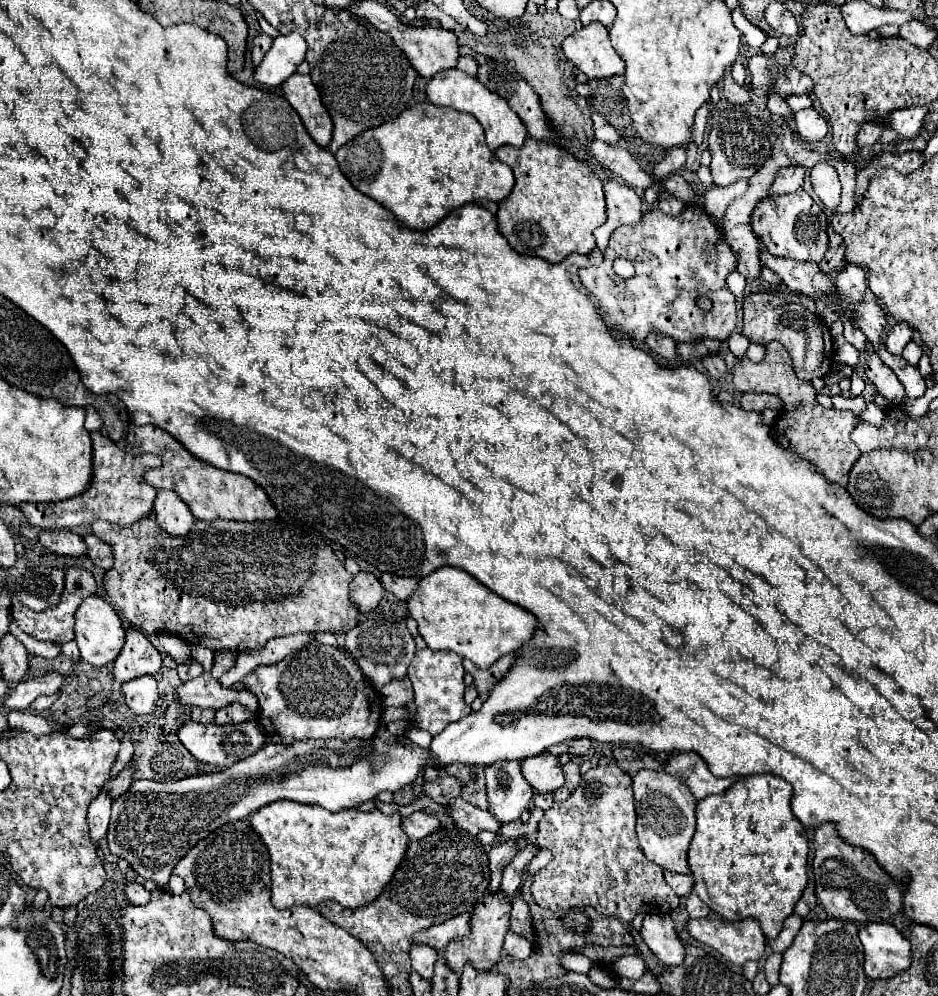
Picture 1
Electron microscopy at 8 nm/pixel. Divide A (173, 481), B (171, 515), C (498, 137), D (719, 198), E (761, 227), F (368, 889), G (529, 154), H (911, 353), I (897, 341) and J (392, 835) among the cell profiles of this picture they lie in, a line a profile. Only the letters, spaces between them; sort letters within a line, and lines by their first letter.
A
B
C
D
E
F J
G
H
I

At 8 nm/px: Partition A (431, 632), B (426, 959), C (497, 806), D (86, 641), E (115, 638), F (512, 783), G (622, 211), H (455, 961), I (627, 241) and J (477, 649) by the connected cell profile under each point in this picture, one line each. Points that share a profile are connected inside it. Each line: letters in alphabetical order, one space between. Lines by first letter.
A J
B
C F
D E
G
H
I

